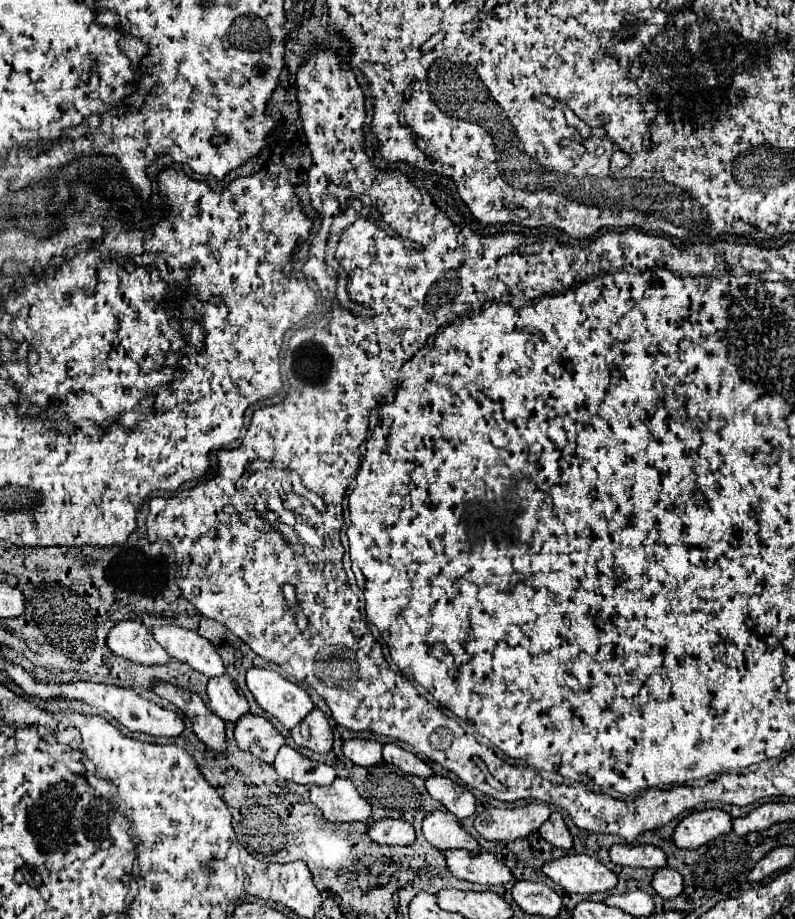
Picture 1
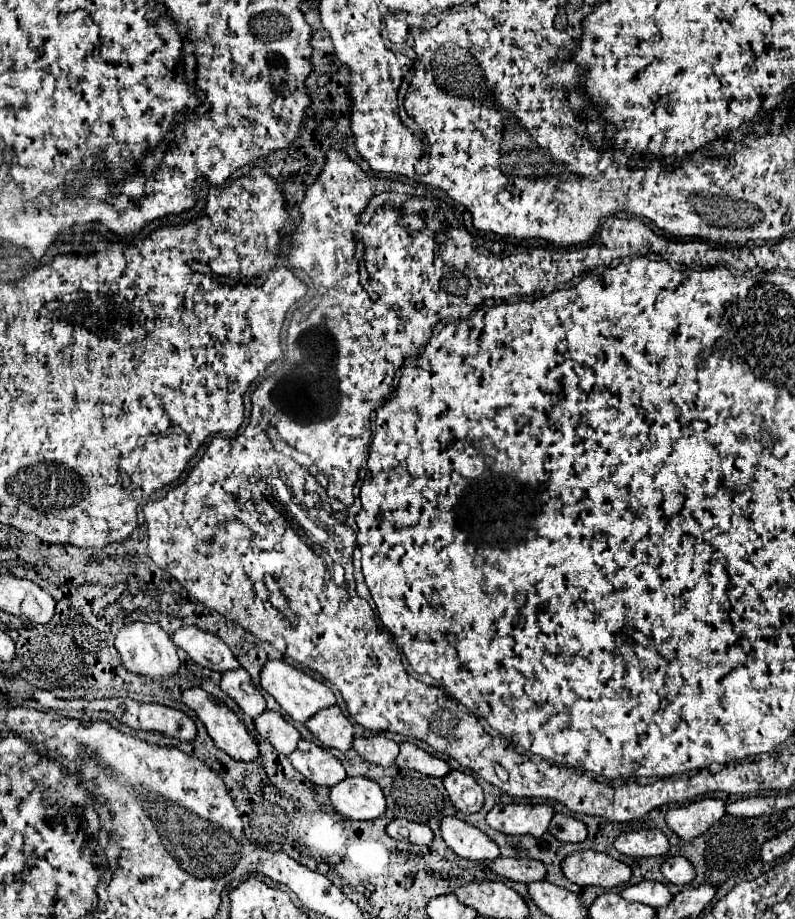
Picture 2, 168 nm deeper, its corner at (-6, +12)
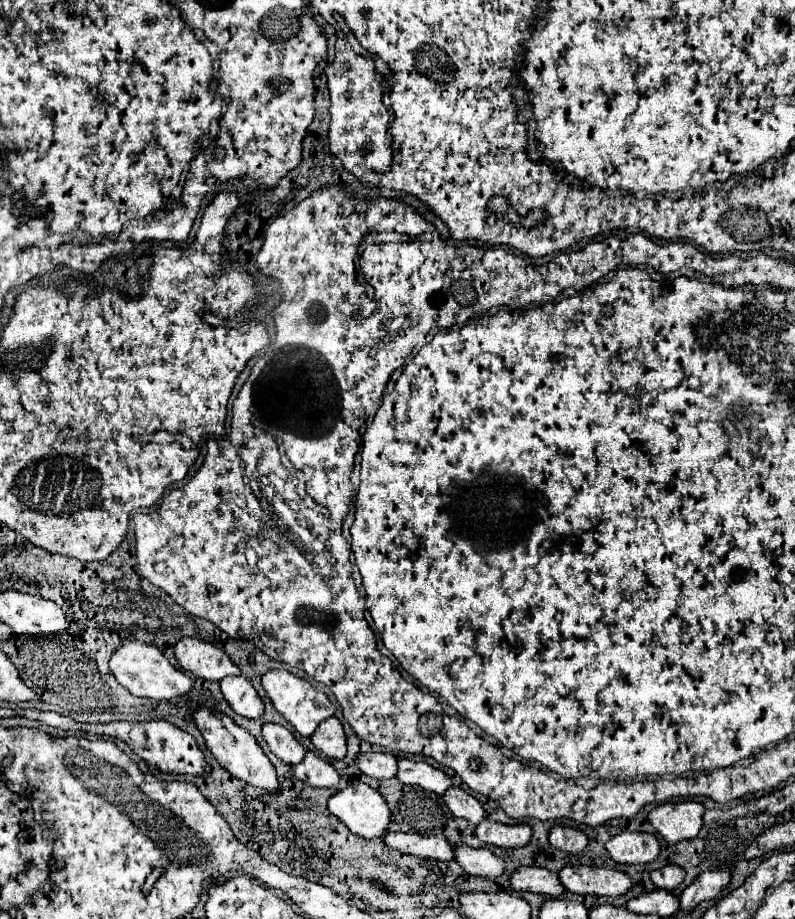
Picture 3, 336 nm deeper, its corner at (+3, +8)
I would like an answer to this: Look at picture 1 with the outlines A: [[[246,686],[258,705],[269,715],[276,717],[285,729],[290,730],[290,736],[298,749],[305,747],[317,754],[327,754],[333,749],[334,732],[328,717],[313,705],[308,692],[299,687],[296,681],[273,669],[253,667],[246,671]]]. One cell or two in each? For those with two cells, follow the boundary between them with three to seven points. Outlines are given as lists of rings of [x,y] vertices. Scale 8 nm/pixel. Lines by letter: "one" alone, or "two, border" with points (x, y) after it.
A: two, border (316, 708), (313, 708), (290, 730)

